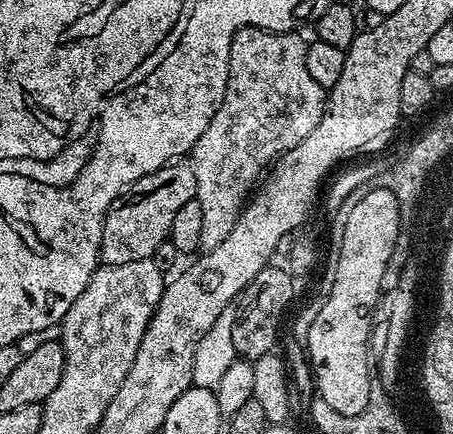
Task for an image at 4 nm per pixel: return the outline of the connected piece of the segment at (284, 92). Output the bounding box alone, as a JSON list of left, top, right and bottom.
[191,26,327,251]

